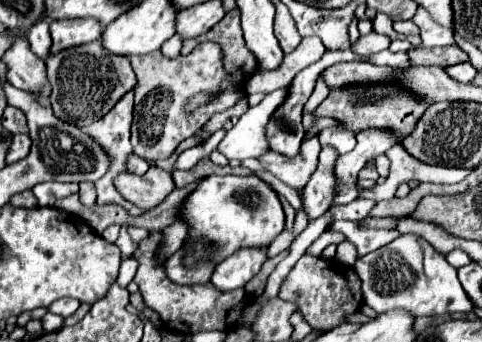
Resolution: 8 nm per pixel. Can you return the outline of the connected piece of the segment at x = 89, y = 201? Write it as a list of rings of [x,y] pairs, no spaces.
[[[82,182],[82,184],[78,184],[78,186],[80,186],[80,190],[78,190],[80,202],[86,204],[86,206],[92,206],[92,204],[96,202],[96,190],[94,190],[94,184]]]

